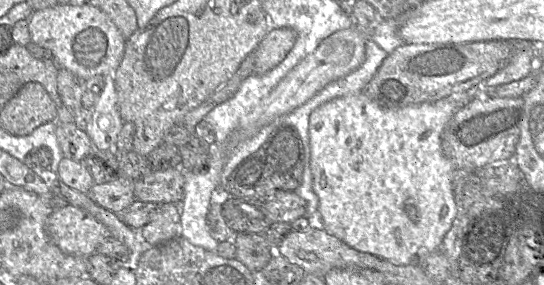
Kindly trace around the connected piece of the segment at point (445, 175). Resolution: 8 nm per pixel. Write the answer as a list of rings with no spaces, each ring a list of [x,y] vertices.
[[[479,88],[472,92],[460,92],[451,94],[434,102],[424,102],[409,105],[398,109],[382,108],[365,96],[363,93],[343,96],[328,101],[317,107],[309,119],[309,140],[310,140],[310,168],[313,176],[313,190],[319,199],[319,207],[316,222],[329,235],[338,238],[349,247],[363,253],[388,260],[398,265],[417,264],[419,259],[431,252],[440,249],[443,238],[450,229],[456,216],[457,208],[452,189],[453,175],[455,168],[452,162],[444,155],[441,147],[441,134],[453,114],[469,100],[480,94]]]

